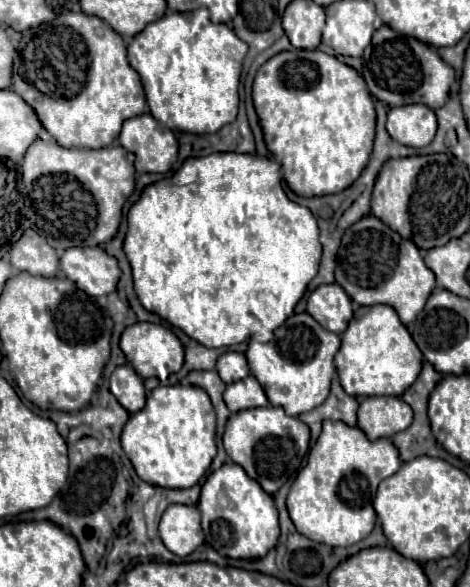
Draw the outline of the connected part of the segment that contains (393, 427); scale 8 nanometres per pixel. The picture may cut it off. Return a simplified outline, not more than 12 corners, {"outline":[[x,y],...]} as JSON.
{"outline":[[367,396],[359,428],[391,438],[413,422],[399,396]]}

